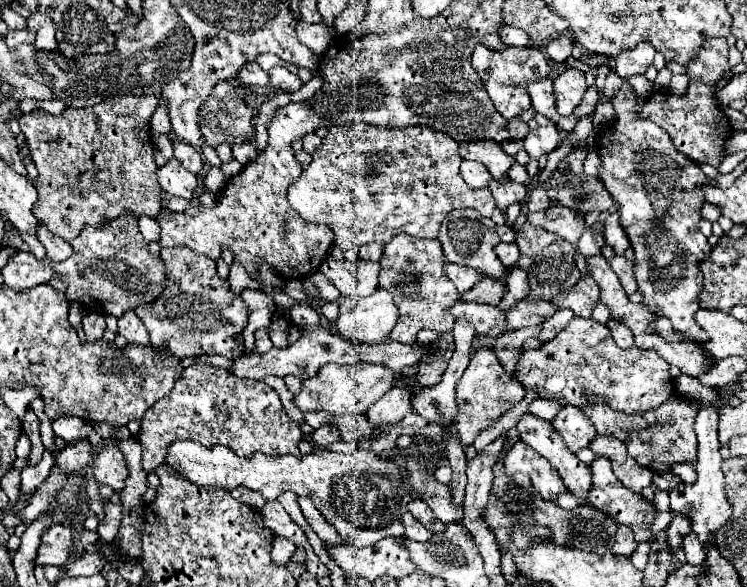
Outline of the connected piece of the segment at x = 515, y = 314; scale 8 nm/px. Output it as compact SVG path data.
M524 298L522 302L516 302L510 310L506 310L506 330L518 330L526 326L536 326L548 320L556 312L552 302L534 302L530 298Z

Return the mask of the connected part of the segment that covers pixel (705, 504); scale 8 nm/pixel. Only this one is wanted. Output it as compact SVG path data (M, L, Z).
M698 408L696 424L694 424L696 436L698 436L698 480L690 486L678 484L676 488L668 490L672 512L684 514L692 520L692 530L696 532L700 544L704 548L710 546L710 538L718 534L718 530L730 520L730 502L726 498L724 490L724 474L720 470L722 456L720 456L720 442L718 442L718 414L714 408Z

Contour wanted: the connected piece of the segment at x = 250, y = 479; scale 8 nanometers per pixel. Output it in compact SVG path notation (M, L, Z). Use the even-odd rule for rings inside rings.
M178 440L170 444L166 464L202 486L222 486L226 490L246 486L258 490L266 500L276 500L286 490L292 490L294 494L308 494L322 516L336 528L344 544L354 548L370 546L386 536L402 536L400 518L404 512L408 512L408 502L414 498L402 470L388 460L388 456L378 456L366 450L340 454L316 448L300 458L274 458L268 454L252 454L250 458L242 458L226 446L206 448L198 442Z

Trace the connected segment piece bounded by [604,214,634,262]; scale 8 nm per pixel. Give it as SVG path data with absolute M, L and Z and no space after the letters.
M610 214L608 216L608 220L604 224L604 238L606 238L606 244L612 246L612 250L618 256L634 262L634 250L632 250L632 246L628 242L628 238L626 238L620 222L618 222L618 214Z

